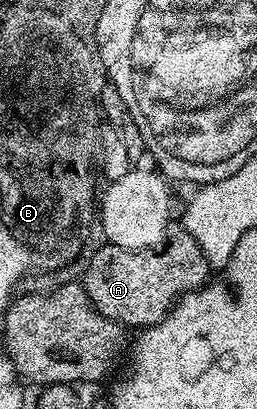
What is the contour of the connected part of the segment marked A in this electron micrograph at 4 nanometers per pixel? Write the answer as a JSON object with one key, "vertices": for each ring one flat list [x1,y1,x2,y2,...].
{"vertices":[[170,222,164,239,152,249,128,251,122,247,102,245,91,257,83,276,83,286,93,308,103,317,121,324,122,328,137,327,144,329,154,327,173,308,174,303,189,291,197,291,210,282,211,268,203,249,199,249,199,241,187,233,184,222]]}

